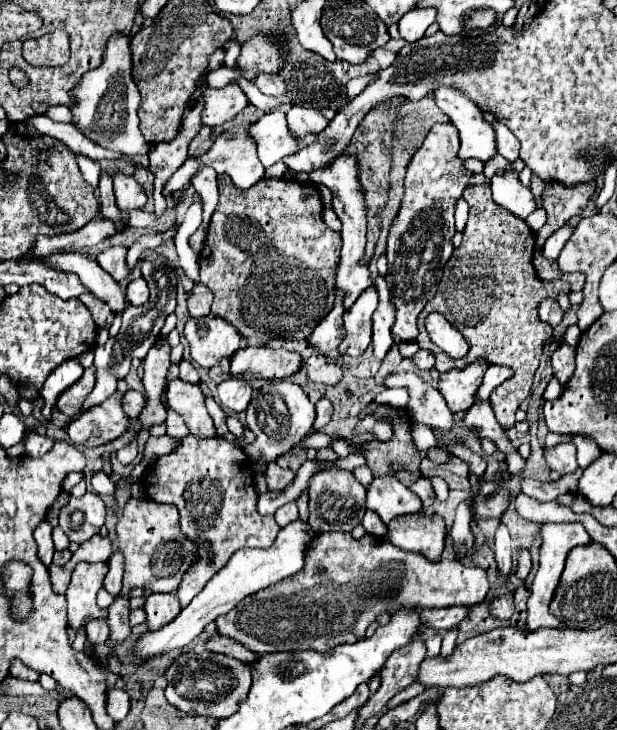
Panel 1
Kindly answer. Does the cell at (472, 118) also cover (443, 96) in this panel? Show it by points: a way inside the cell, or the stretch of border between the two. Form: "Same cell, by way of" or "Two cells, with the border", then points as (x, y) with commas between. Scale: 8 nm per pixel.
Same cell, by way of (466, 114), (453, 99)

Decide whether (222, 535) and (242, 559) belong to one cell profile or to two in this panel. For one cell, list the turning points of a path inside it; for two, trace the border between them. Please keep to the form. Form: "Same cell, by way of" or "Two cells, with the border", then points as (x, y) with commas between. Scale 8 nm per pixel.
Two cells, with the border (209, 581), (221, 568), (225, 567), (228, 559), (231, 559), (231, 556), (237, 550), (243, 548), (271, 548), (276, 538)

